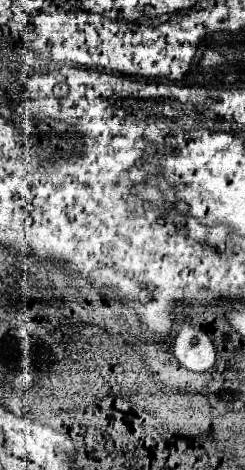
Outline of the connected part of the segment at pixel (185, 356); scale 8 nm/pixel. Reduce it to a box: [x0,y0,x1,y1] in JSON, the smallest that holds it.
[174,322,216,372]

